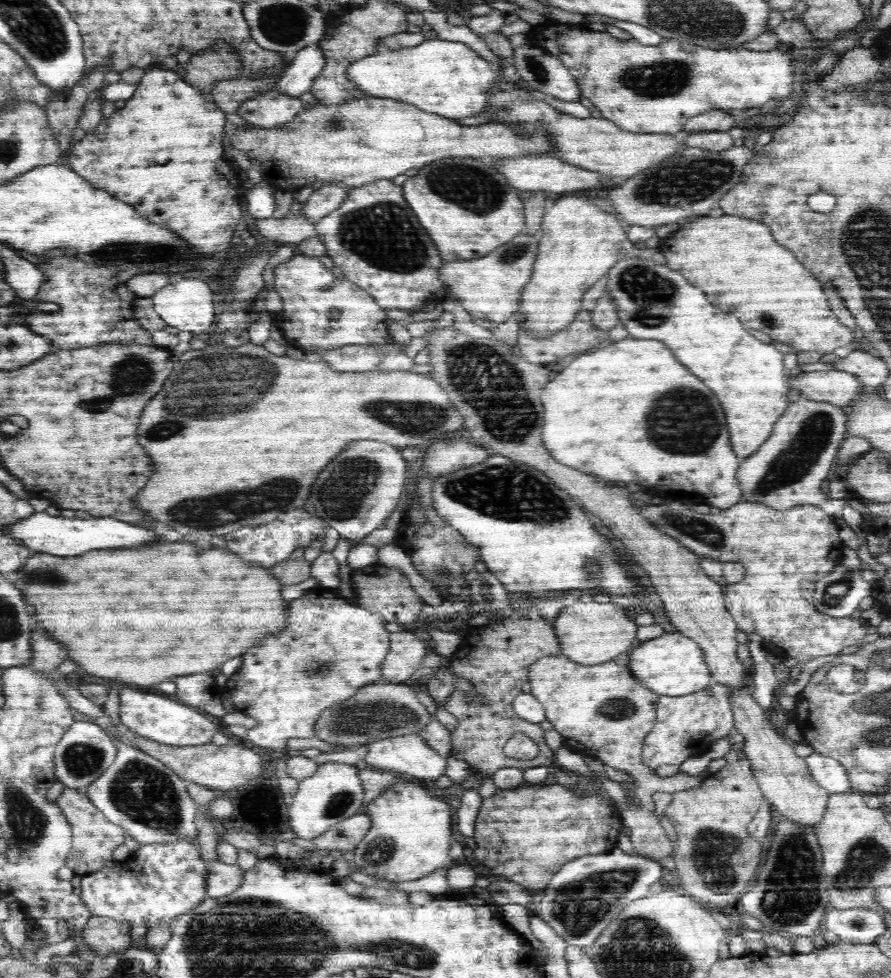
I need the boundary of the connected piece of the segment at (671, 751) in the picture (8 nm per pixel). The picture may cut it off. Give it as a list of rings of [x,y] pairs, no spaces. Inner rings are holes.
[[[712,682],[708,690],[688,696],[670,697],[660,695],[657,705],[657,722],[644,740],[642,763],[656,770],[658,766],[680,764],[691,754],[698,756],[710,750],[718,740],[729,739],[734,732],[734,720],[730,705],[731,692],[724,686]]]

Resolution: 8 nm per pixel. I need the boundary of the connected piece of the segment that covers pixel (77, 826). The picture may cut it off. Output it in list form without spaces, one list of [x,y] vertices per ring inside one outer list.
[[[66,787],[55,803],[60,807],[62,815],[66,817],[66,821],[72,827],[72,848],[65,860],[66,866],[71,868],[76,875],[83,876],[90,872],[96,872],[96,870],[104,868],[106,862],[113,861],[114,850],[120,844],[124,844],[124,839],[127,837],[124,829],[110,823],[83,791]]]

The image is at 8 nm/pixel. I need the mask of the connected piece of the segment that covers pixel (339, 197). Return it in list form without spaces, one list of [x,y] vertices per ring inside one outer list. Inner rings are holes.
[[[320,184],[314,187],[314,192],[303,204],[300,212],[315,224],[340,208],[346,198],[349,198],[348,188],[343,184]]]

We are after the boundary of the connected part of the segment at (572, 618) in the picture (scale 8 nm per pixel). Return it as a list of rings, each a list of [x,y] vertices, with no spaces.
[[[578,599],[565,606],[555,618],[553,627],[557,636],[562,657],[578,664],[593,665],[613,661],[616,656],[627,652],[637,637],[638,625],[624,613],[623,601],[613,599],[610,602],[582,602]]]

